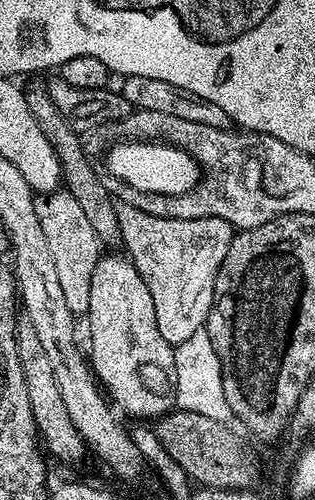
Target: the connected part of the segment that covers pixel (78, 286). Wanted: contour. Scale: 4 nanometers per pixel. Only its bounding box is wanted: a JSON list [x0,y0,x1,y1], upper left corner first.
[37,189,103,317]

